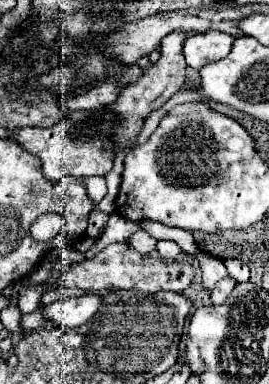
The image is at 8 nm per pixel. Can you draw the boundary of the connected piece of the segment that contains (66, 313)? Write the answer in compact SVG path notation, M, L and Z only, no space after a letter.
M84 295L84 297L70 297L70 299L60 299L52 305L44 307L44 315L58 325L64 327L80 327L86 321L90 321L98 309L102 307L102 297L100 295Z

